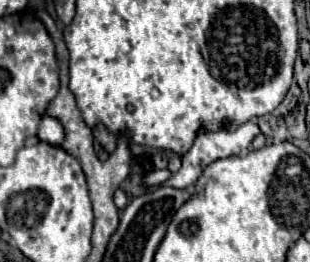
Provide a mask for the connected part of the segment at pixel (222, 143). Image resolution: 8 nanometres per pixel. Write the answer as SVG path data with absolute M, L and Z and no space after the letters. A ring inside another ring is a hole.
M245 123L235 131L213 131L213 133L199 133L191 151L183 155L183 167L167 181L167 185L177 189L187 189L195 185L199 179L199 173L213 161L221 157L239 155L239 151L259 135L259 127L255 123Z

